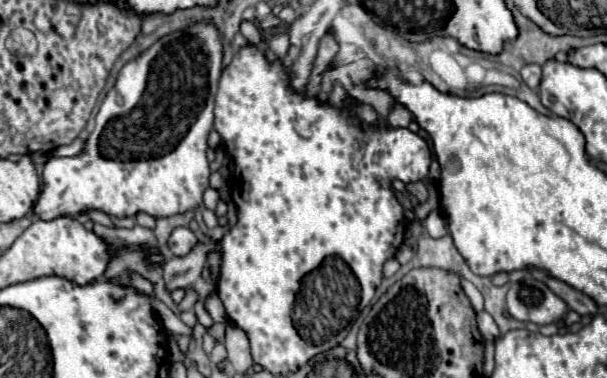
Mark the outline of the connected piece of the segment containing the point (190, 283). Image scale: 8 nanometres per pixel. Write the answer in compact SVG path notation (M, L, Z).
M203 237L197 247L185 255L185 257L171 257L165 263L163 275L165 275L165 283L167 289L195 289L199 293L199 301L203 301L213 289L213 281L207 281L201 277L201 269L207 263L207 253L213 249L213 243L209 237Z

